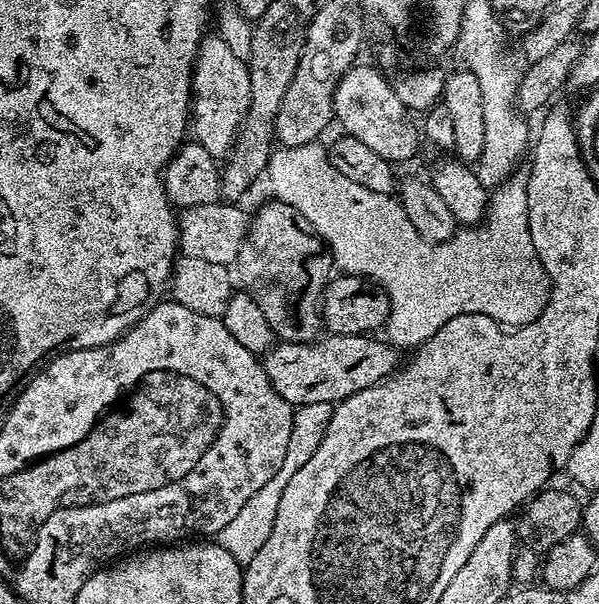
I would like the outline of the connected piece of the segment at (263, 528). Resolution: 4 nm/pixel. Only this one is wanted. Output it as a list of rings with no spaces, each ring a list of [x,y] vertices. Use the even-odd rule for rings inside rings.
[[[320,402],[294,409],[293,426],[290,428],[290,436],[281,465],[273,473],[271,480],[267,480],[267,484],[263,484],[263,488],[259,488],[259,492],[255,492],[255,496],[251,496],[251,500],[247,500],[247,504],[243,504],[243,508],[239,508],[239,516],[232,518],[215,535],[217,545],[227,548],[227,552],[231,552],[231,556],[235,556],[237,562],[242,564],[250,562],[255,556],[255,552],[259,552],[259,548],[263,548],[264,541],[271,534],[271,528],[275,526],[275,512],[279,510],[279,500],[283,496],[283,488],[287,488],[287,480],[291,480],[291,476],[295,476],[295,472],[299,472],[299,468],[303,468],[303,464],[307,464],[307,460],[311,460],[315,448],[319,448],[325,435],[325,428],[333,415],[333,407],[332,402]]]

